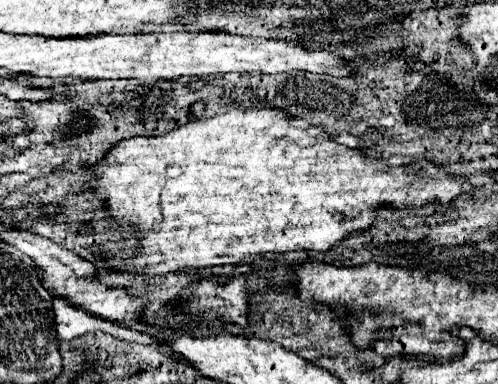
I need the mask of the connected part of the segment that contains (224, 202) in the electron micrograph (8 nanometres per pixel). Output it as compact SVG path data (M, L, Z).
M252 106L246 110L232 108L222 116L214 116L208 120L196 120L188 122L164 136L156 138L128 138L116 144L108 152L108 156L102 160L102 164L96 164L92 168L92 174L96 180L92 180L92 186L98 190L98 194L106 196L108 200L108 210L114 214L114 220L122 224L122 228L140 228L142 238L140 238L140 256L128 258L128 260L118 260L112 256L106 256L106 264L110 264L114 270L122 272L132 272L132 274L168 274L168 272L180 272L180 270L200 270L200 268L214 268L214 266L226 266L226 264L240 264L246 262L254 254L266 254L266 252L292 252L292 250L314 250L314 252L328 252L336 244L340 244L344 238L348 238L352 232L366 232L376 218L376 210L382 206L392 206L392 208L422 208L428 202L438 200L440 204L450 204L456 200L460 194L472 194L474 188L470 182L462 182L460 176L448 174L440 170L440 166L432 160L416 160L406 166L388 166L386 160L372 160L360 154L360 150L352 150L348 146L336 144L332 138L326 134L310 136L306 130L294 128L290 124L290 118L284 110L272 108L272 106Z

